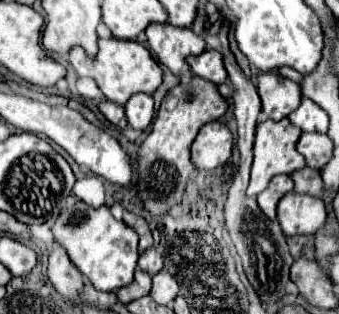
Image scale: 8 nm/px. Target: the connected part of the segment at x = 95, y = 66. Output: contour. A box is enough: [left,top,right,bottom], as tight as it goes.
[70,38,162,106]

